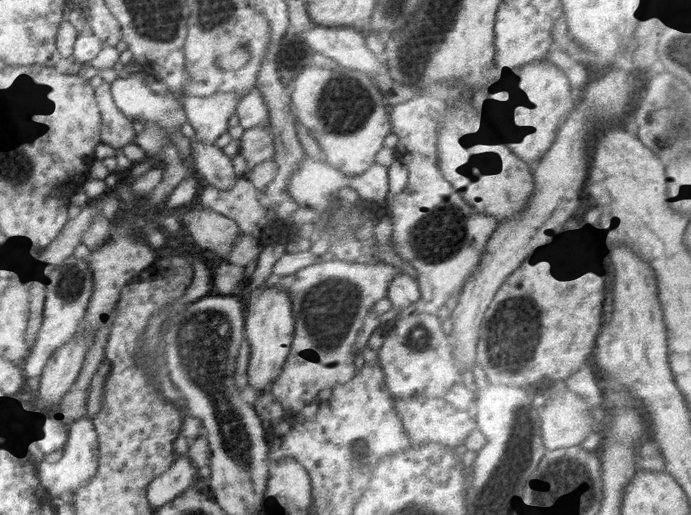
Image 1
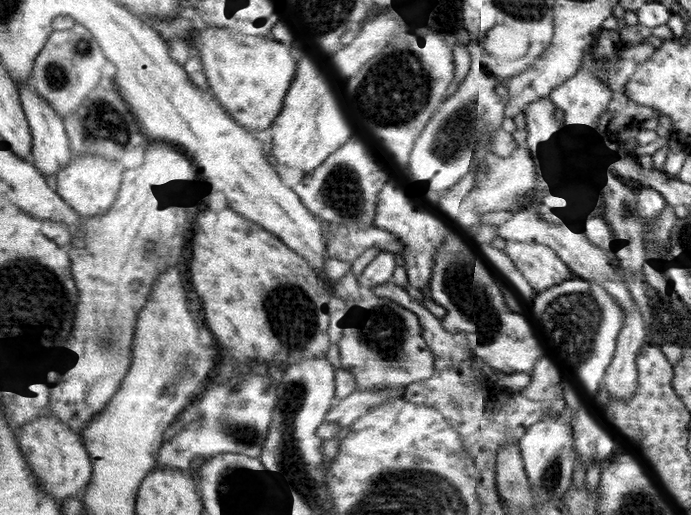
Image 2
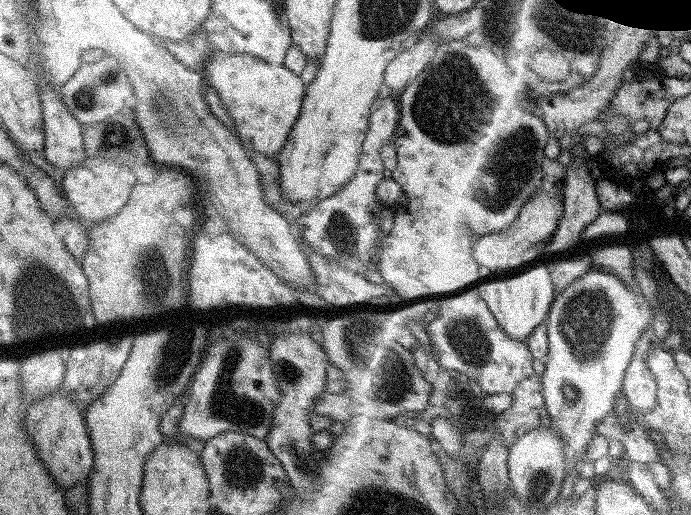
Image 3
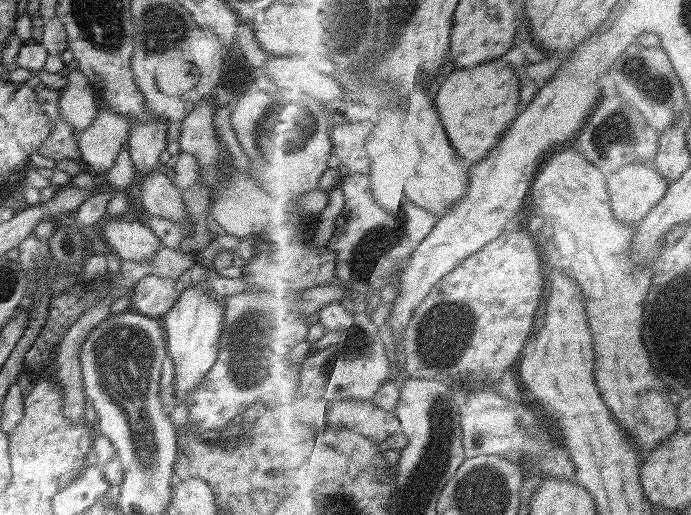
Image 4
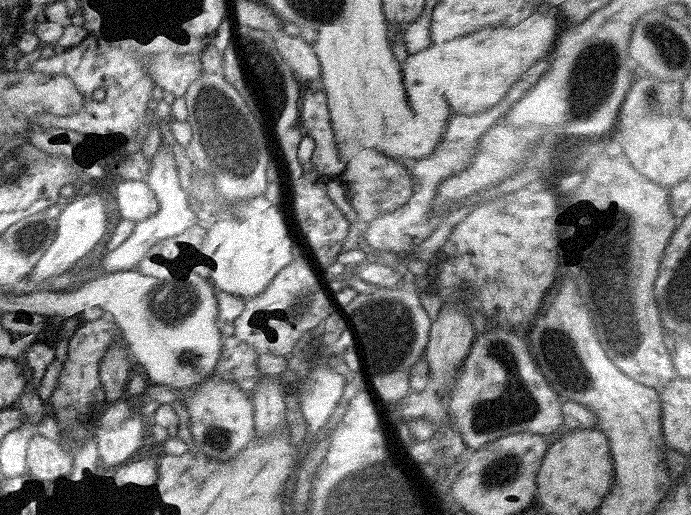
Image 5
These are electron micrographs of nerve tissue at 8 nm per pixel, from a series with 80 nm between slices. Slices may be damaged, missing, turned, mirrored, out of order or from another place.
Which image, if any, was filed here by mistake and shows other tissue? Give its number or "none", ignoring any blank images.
none

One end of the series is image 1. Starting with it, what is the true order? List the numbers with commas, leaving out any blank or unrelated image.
1, 4, 2, 3, 5

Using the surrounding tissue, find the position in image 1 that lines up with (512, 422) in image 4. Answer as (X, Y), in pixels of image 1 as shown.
(589, 412)

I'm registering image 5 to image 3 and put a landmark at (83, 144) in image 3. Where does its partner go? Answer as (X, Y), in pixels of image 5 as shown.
(681, 109)

